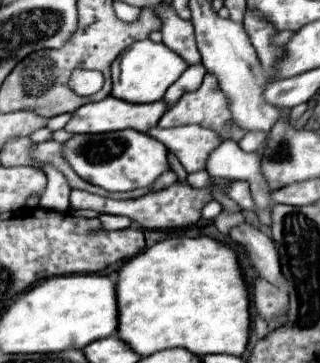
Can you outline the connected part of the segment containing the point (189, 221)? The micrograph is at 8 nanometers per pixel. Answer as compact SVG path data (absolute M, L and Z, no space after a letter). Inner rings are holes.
M174 182L172 186L164 188L164 190L150 190L140 198L132 198L132 200L112 200L112 198L102 198L102 196L94 196L90 192L80 192L80 190L72 190L70 194L70 206L76 210L96 210L102 214L120 214L120 216L128 216L130 220L134 220L136 224L144 226L144 228L186 228L186 226L194 226L200 220L200 212L202 208L214 200L214 194L210 188L194 188L188 182Z

